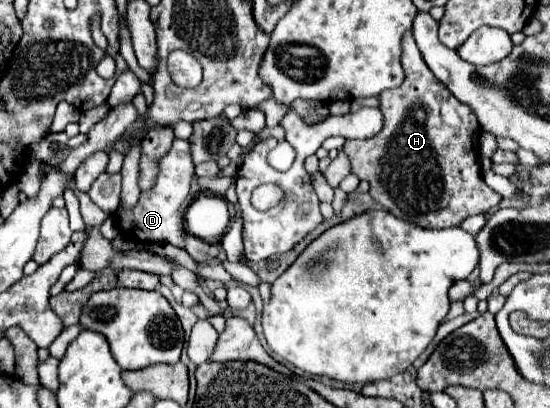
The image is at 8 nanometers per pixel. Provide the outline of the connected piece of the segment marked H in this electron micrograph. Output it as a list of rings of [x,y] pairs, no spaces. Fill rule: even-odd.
[[[411,31],[405,33],[403,37],[401,63],[405,69],[403,85],[379,95],[379,109],[383,109],[385,117],[383,129],[375,137],[365,141],[349,139],[343,149],[351,159],[351,173],[357,175],[359,179],[369,181],[371,185],[369,193],[379,205],[383,205],[383,209],[409,223],[415,221],[421,227],[433,227],[433,229],[455,227],[465,217],[485,213],[501,201],[501,197],[497,197],[497,193],[493,193],[493,189],[489,189],[483,183],[481,167],[477,163],[479,155],[477,137],[481,135],[481,127],[475,113],[467,105],[463,105],[463,111],[459,113],[459,101],[429,71],[413,41]]]

